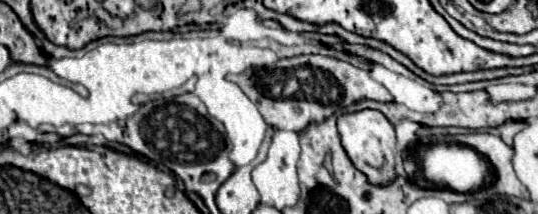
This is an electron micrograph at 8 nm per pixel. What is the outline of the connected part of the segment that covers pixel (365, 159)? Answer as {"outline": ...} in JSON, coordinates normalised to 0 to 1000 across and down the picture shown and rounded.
{"outline":[[[675,509],[675,519],[660,519],[660,528],[641,528],[641,537],[626,547],[626,603],[630,603],[630,640],[638,640],[638,687],[641,687],[645,724],[656,743],[656,771],[682,818],[686,855],[708,864],[708,855],[723,855],[727,836],[738,827],[738,808],[734,808],[738,650],[734,650],[730,584],[708,519]]]}

